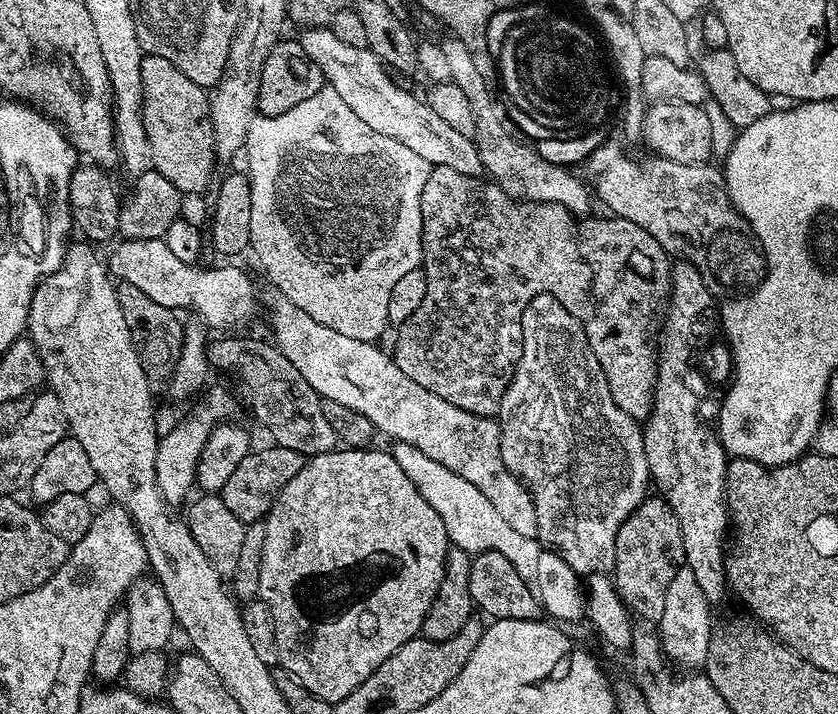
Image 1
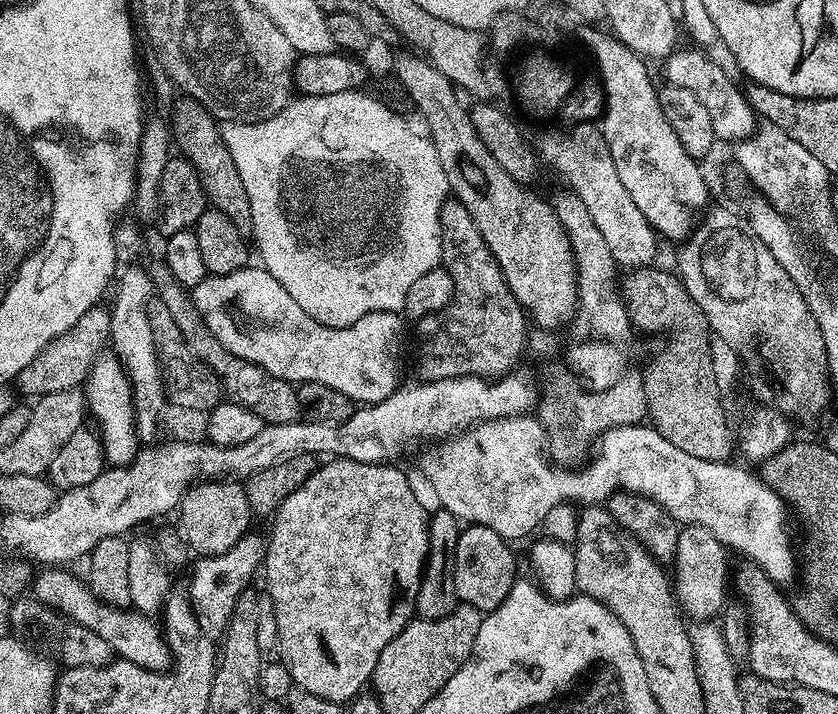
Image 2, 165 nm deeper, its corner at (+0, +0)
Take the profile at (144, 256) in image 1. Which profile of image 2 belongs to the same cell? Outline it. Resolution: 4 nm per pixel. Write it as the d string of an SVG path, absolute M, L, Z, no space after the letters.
M245 266L234 270L234 274L222 276L207 275L204 280L190 288L192 301L202 314L210 334L230 350L230 354L238 354L251 364L257 364L274 378L287 380L293 386L302 384L321 384L330 386L330 390L342 390L346 398L357 405L377 404L398 387L396 375L400 372L400 335L404 332L404 324L399 312L375 312L366 314L366 318L358 318L345 328L331 328L306 314L290 294L282 287L282 282L274 278L263 266Z

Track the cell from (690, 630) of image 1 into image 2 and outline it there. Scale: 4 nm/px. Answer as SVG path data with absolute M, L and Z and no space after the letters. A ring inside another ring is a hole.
M685 524L678 534L678 546L674 557L676 576L674 572L674 591L679 605L692 618L706 620L715 617L715 612L721 611L724 600L724 582L729 581L730 568L726 566L726 549L720 539L712 531L701 524ZM720 608L720 609L719 609Z

